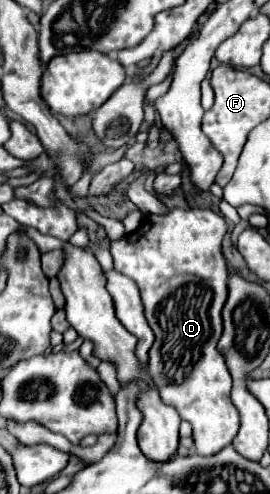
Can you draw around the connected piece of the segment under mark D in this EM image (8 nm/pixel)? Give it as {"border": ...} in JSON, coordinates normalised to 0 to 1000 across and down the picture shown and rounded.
{"border":[[[648,421],[611,437],[537,441],[500,470],[411,490],[426,547],[500,567],[522,591],[544,652],[574,672],[574,696],[552,709],[552,761],[567,765],[596,810],[641,822],[670,850],[693,850],[715,862],[715,891],[737,923],[789,923],[796,915],[819,915],[833,903],[856,903],[885,874],[885,834],[856,814],[863,765],[804,709],[804,688],[826,668],[819,628],[841,607],[841,538],[819,514],[819,486],[833,470],[841,449],[819,433],[767,421]]]}

